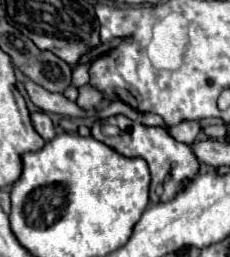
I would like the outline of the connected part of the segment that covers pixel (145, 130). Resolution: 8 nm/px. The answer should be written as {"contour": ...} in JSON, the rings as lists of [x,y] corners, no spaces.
{"contour":[[[111,116],[107,120],[97,120],[91,128],[93,138],[107,144],[109,148],[117,150],[121,156],[127,158],[143,158],[151,172],[151,188],[149,188],[149,200],[153,204],[157,202],[169,202],[191,182],[191,178],[199,172],[199,160],[195,158],[191,146],[177,142],[169,136],[169,132],[161,126],[149,128],[139,122],[133,122],[125,116]]]}

